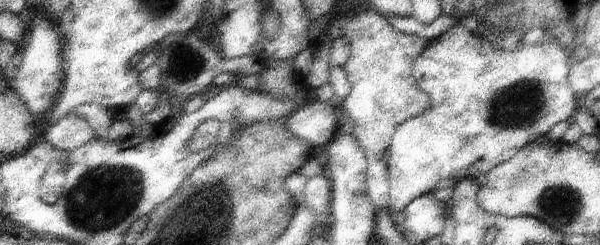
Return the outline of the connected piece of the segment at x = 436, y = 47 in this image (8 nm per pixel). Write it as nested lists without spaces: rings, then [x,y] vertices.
[[[456,21],[456,25],[450,27],[446,33],[438,35],[436,39],[430,39],[430,41],[426,43],[424,51],[418,55],[418,59],[416,59],[416,63],[414,63],[414,73],[412,73],[414,79],[416,79],[416,83],[418,83],[418,87],[420,87],[424,93],[428,93],[428,97],[430,97],[430,109],[428,109],[426,113],[414,117],[414,119],[408,119],[406,123],[398,125],[398,127],[396,127],[396,133],[394,133],[394,137],[392,137],[392,143],[388,145],[388,151],[390,151],[390,155],[386,155],[386,159],[388,159],[388,181],[390,181],[390,205],[388,205],[388,211],[390,211],[390,213],[392,213],[392,211],[402,211],[402,213],[404,213],[404,209],[406,209],[412,201],[416,201],[418,197],[422,197],[422,195],[426,195],[426,193],[432,193],[434,187],[436,187],[442,179],[456,177],[456,179],[462,181],[464,177],[472,177],[472,179],[474,179],[476,173],[488,173],[490,169],[494,169],[494,167],[504,165],[506,161],[510,161],[520,149],[524,149],[524,147],[530,145],[530,143],[534,143],[536,137],[546,135],[558,121],[572,121],[574,115],[576,115],[576,111],[578,111],[578,107],[580,107],[580,105],[578,105],[580,99],[576,97],[576,93],[574,93],[574,91],[570,89],[570,85],[568,85],[570,69],[572,69],[572,57],[570,57],[570,53],[568,53],[562,45],[556,43],[554,37],[550,37],[550,41],[546,41],[546,43],[542,43],[542,45],[540,45],[540,43],[538,43],[538,45],[522,45],[518,51],[502,51],[502,49],[494,49],[488,41],[482,41],[482,39],[474,33],[474,29],[472,29],[470,23]]]

